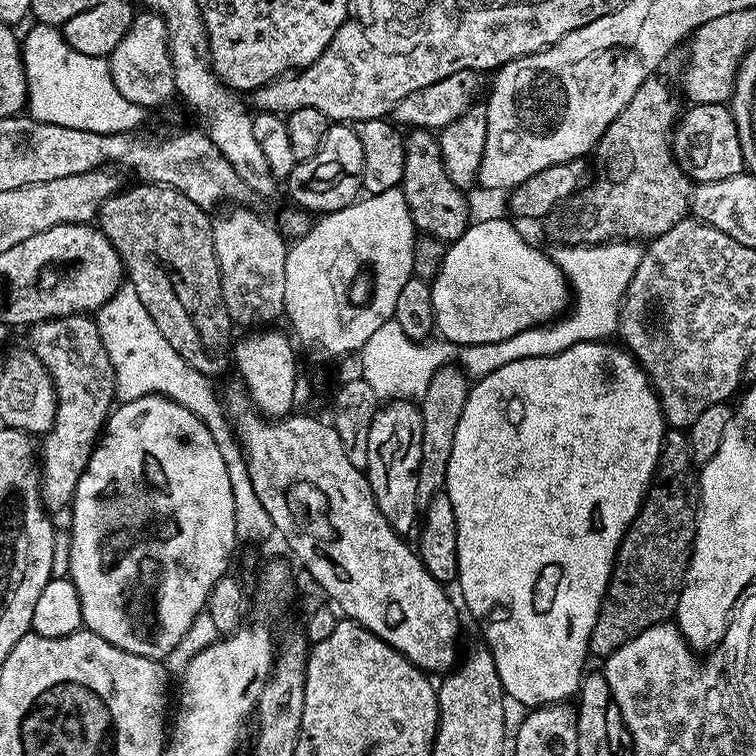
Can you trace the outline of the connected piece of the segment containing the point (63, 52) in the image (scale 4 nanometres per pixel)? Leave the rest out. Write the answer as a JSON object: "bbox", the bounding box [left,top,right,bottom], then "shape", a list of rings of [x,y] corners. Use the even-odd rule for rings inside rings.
{"bbox":[22,23,146,134],"shape":[[[33,23],[33,28],[22,36],[22,55],[24,58],[24,73],[28,78],[27,111],[32,119],[41,120],[47,124],[70,126],[74,130],[90,130],[98,134],[114,134],[115,132],[130,132],[141,127],[146,116],[145,109],[140,108],[130,98],[124,98],[118,86],[114,84],[112,71],[107,59],[102,56],[80,54],[66,42],[63,31],[55,24]]]}

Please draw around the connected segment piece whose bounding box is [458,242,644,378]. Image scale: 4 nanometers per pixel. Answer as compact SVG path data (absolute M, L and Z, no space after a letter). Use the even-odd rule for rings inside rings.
M605 242L562 244L553 249L550 252L552 261L564 272L574 293L574 303L570 311L540 325L539 328L522 330L502 342L463 345L459 349L458 364L469 377L485 376L487 372L498 370L498 366L506 366L506 362L558 354L570 346L581 344L584 340L604 342L617 335L620 326L620 303L624 301L630 278L634 278L634 270L638 270L638 262L642 262L644 248L636 242Z

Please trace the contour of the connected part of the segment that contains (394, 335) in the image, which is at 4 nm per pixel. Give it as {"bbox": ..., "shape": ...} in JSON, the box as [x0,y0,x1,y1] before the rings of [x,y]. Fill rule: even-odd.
{"bbox":[359,318,458,402],"shape":[[[395,318],[390,320],[385,320],[382,326],[378,326],[378,330],[374,330],[373,332],[368,332],[365,335],[364,340],[364,349],[360,352],[360,372],[359,375],[366,381],[370,382],[370,390],[374,390],[374,394],[376,395],[377,401],[380,402],[387,402],[390,400],[399,400],[401,398],[405,400],[415,401],[417,398],[423,398],[426,394],[426,386],[430,386],[430,378],[439,368],[445,367],[449,362],[455,361],[452,360],[456,356],[456,352],[458,352],[457,345],[448,343],[447,340],[443,338],[432,338],[429,339],[427,342],[421,342],[418,340],[412,340],[409,338],[408,335],[402,330],[402,326],[398,326],[398,322]]]}

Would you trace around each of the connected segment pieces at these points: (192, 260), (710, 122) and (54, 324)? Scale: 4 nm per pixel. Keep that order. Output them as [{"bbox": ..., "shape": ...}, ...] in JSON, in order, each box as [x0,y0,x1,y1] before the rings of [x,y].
[{"bbox":[98,184,234,378],"shape":[[[134,184],[133,188],[125,187],[116,192],[101,206],[98,227],[118,250],[120,260],[124,263],[127,283],[134,286],[170,346],[194,370],[206,377],[216,378],[230,364],[230,341],[233,339],[234,325],[222,298],[220,267],[212,233],[213,217],[205,209],[194,206],[186,194],[167,188],[164,184]]]},{"bbox":[672,104,746,184],"shape":[[[693,104],[685,107],[672,130],[672,153],[684,173],[701,184],[734,178],[746,168],[738,126],[728,104]]]},{"bbox":[30,314,117,514],"shape":[[[77,314],[59,316],[56,320],[43,320],[41,324],[31,325],[30,332],[32,332],[30,350],[49,372],[53,386],[56,387],[56,399],[59,401],[53,428],[42,436],[44,445],[40,444],[38,448],[41,498],[47,511],[55,514],[63,508],[65,511],[71,505],[78,482],[88,472],[88,460],[96,449],[96,442],[100,439],[117,399],[115,372],[107,350],[102,344],[102,338],[99,337],[96,321],[91,315]]]}]

